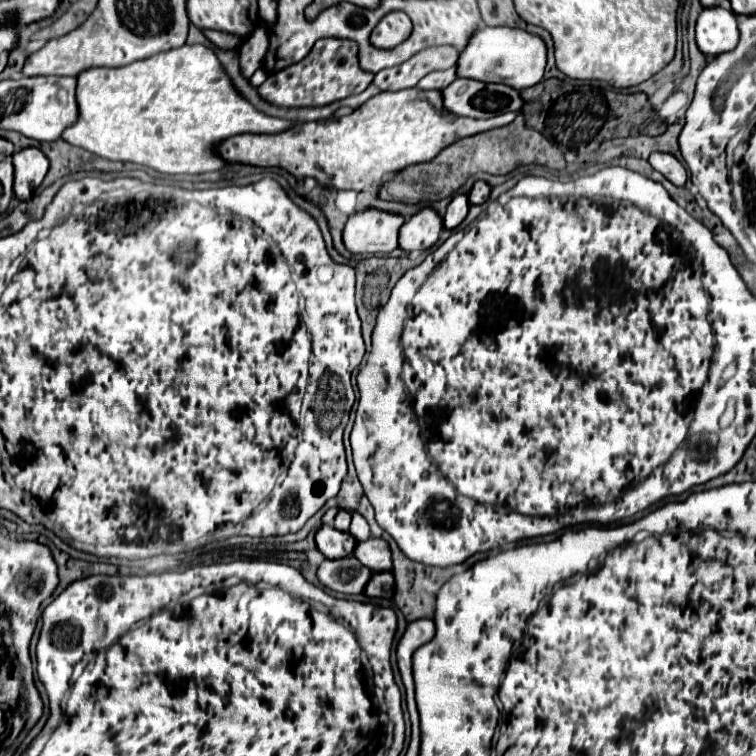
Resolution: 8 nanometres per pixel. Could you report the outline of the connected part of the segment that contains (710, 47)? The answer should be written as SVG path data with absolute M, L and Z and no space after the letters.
M705 8L697 18L695 40L705 56L731 52L739 40L737 16L725 8Z

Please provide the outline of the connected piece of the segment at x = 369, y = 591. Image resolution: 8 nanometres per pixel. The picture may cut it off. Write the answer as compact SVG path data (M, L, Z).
M373 572L363 594L369 598L391 598L393 596L393 574Z

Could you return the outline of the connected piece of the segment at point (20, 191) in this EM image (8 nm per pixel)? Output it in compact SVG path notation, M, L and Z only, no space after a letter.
M25 148L21 152L15 152L13 164L15 164L15 198L29 200L33 190L41 186L49 168L49 160L45 160L45 154L41 150Z

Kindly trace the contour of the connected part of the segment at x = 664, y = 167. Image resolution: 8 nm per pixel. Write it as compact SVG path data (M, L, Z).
M655 152L649 156L649 164L661 172L669 182L673 182L675 186L685 186L687 182L687 172L683 168L683 164L671 156L671 154L663 154L663 152Z

